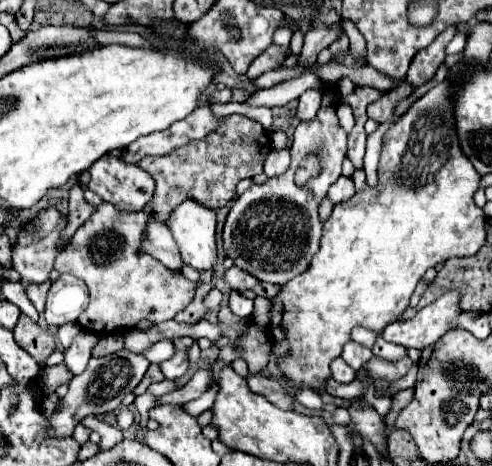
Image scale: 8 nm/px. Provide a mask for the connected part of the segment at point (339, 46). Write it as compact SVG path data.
M335 25L335 29L341 31L341 37L335 42L333 42L330 45L329 49L332 54L337 57L341 54L345 54L345 52L347 52L347 50L349 49L350 44L347 35L342 31L342 29L338 25Z

